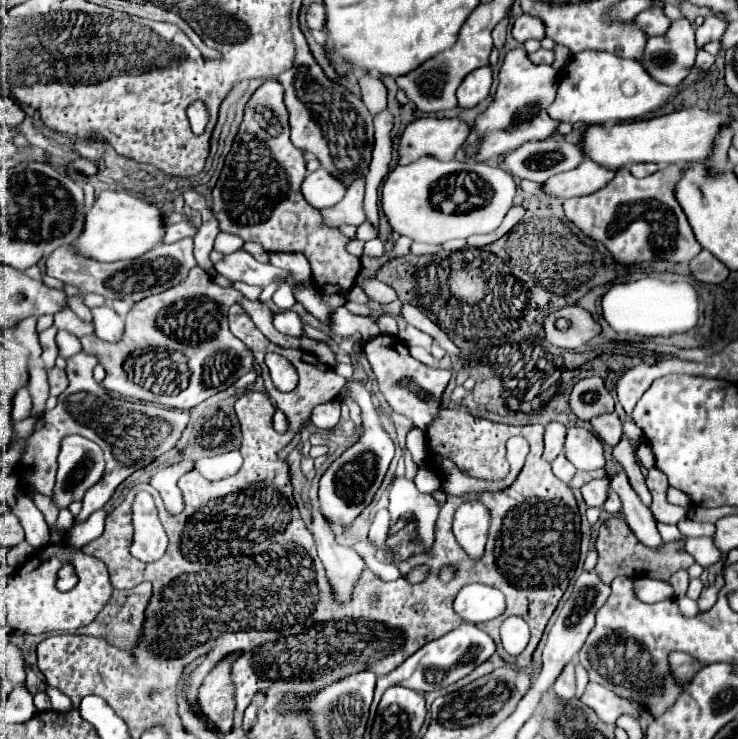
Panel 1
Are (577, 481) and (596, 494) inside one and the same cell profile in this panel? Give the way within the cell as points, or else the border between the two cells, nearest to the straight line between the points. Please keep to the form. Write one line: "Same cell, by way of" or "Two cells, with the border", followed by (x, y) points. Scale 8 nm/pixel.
Two cells, with the border (580, 489), (585, 484), (591, 482), (591, 480), (608, 478)

